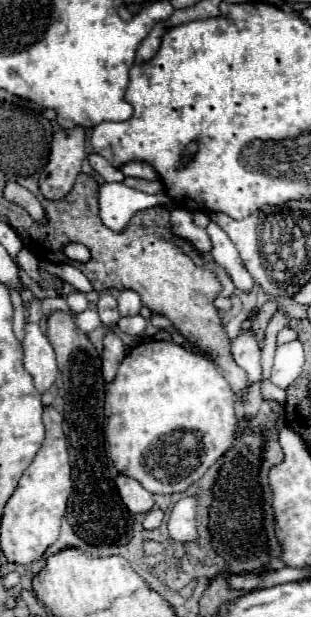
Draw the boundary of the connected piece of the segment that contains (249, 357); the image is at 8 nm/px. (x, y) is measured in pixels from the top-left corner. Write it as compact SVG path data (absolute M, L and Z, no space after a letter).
M252 329L240 331L240 335L232 341L232 357L234 361L248 373L248 385L260 381L262 367L260 367L260 349L256 345L256 335Z

